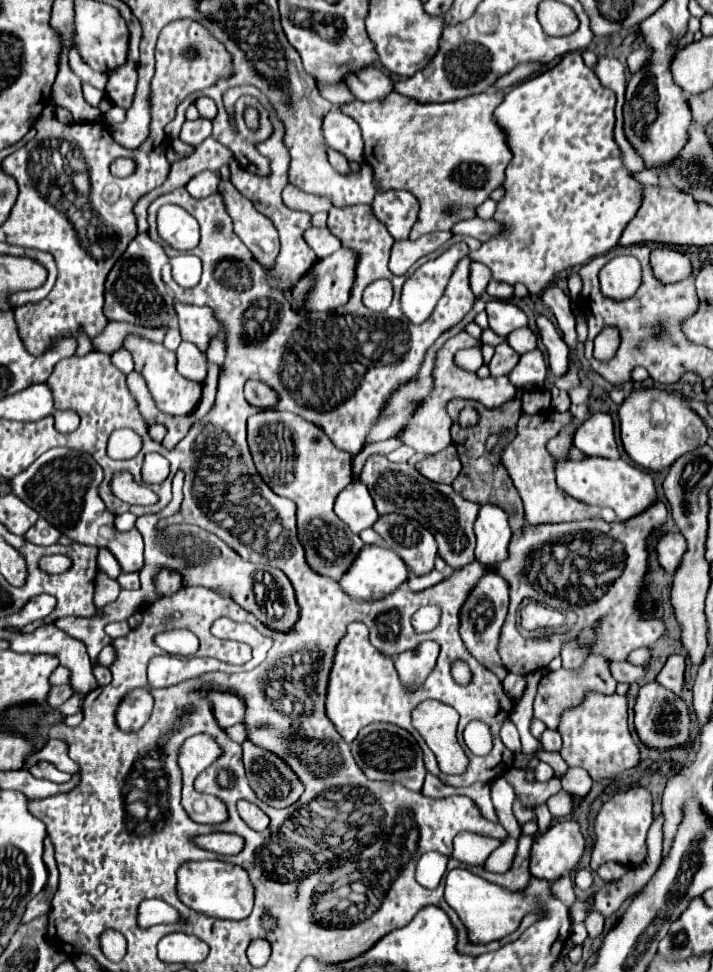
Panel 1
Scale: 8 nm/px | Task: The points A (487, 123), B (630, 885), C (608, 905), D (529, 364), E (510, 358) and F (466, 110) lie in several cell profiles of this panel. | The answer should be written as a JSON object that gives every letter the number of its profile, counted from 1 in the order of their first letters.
{"A":1,"B":2,"C":2,"D":3,"E":4,"F":1}

